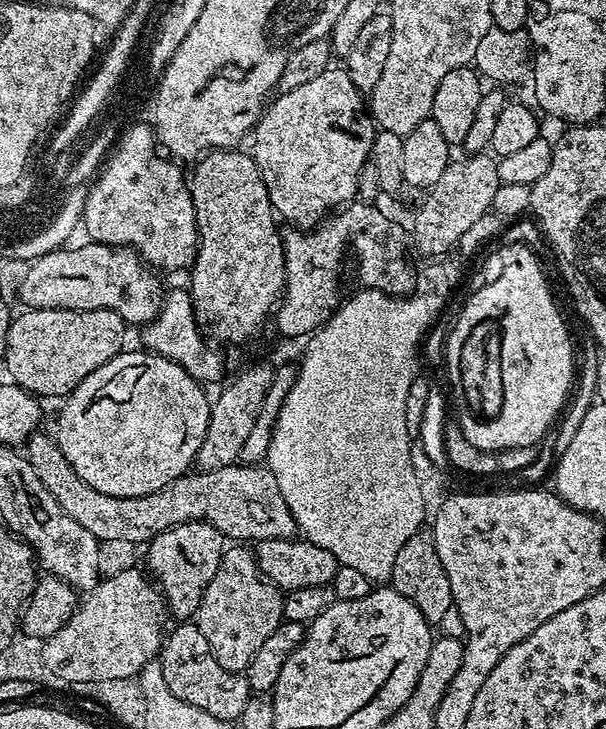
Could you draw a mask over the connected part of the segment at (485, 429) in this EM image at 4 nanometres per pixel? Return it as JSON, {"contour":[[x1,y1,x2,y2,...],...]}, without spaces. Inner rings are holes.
{"contour":[[531,251,517,252,520,253,508,265,500,268,497,277,485,282,465,302,447,337,446,367,448,380,452,383,452,396,456,399,455,415,460,421,460,429,471,444,491,452,539,445,548,427,550,432,557,423,574,388,572,340,560,317,560,308,548,289,544,268,532,257,535,255]]}

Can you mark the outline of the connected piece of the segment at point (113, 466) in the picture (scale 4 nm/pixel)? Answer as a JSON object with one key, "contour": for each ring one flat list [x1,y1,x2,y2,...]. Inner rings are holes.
{"contour":[[120,351,94,374,82,378,78,386,63,397,54,439,66,454,66,462,94,490,111,496,141,496,162,490,174,478,184,475,196,463,196,455,206,438,212,405,205,385,192,377,178,362,162,358,156,352]]}

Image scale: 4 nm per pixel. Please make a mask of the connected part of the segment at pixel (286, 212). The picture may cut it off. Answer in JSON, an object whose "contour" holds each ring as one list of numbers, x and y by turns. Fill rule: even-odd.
{"contour":[[329,66,322,74,318,74,318,78,302,82,302,86,295,90,280,92,260,113,250,133,250,155,262,174,262,182,266,182,275,215,281,221,289,220,292,223,289,225,300,230,315,228,333,210,357,199,356,187,360,184,364,168,366,172,372,155,372,143,378,131,366,107,365,97,358,86,350,82,347,67,336,67]]}

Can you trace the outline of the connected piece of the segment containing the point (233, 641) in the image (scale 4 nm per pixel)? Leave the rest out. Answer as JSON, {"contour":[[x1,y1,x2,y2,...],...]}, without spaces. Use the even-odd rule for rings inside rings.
{"contour":[[248,546,225,547,218,570,214,570,214,578,210,578,210,586,206,586,194,617,198,630,210,642,214,658,218,658,218,666,247,673,250,658,254,658,262,642,278,630,283,620,284,593,261,574,255,551]]}

